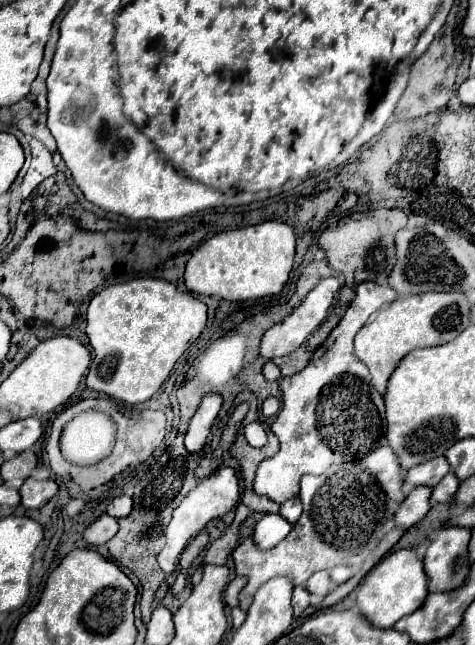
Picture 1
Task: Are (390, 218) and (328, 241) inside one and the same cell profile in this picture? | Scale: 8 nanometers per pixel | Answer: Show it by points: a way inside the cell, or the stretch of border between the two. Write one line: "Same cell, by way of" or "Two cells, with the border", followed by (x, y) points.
Same cell, by way of (386, 214)

